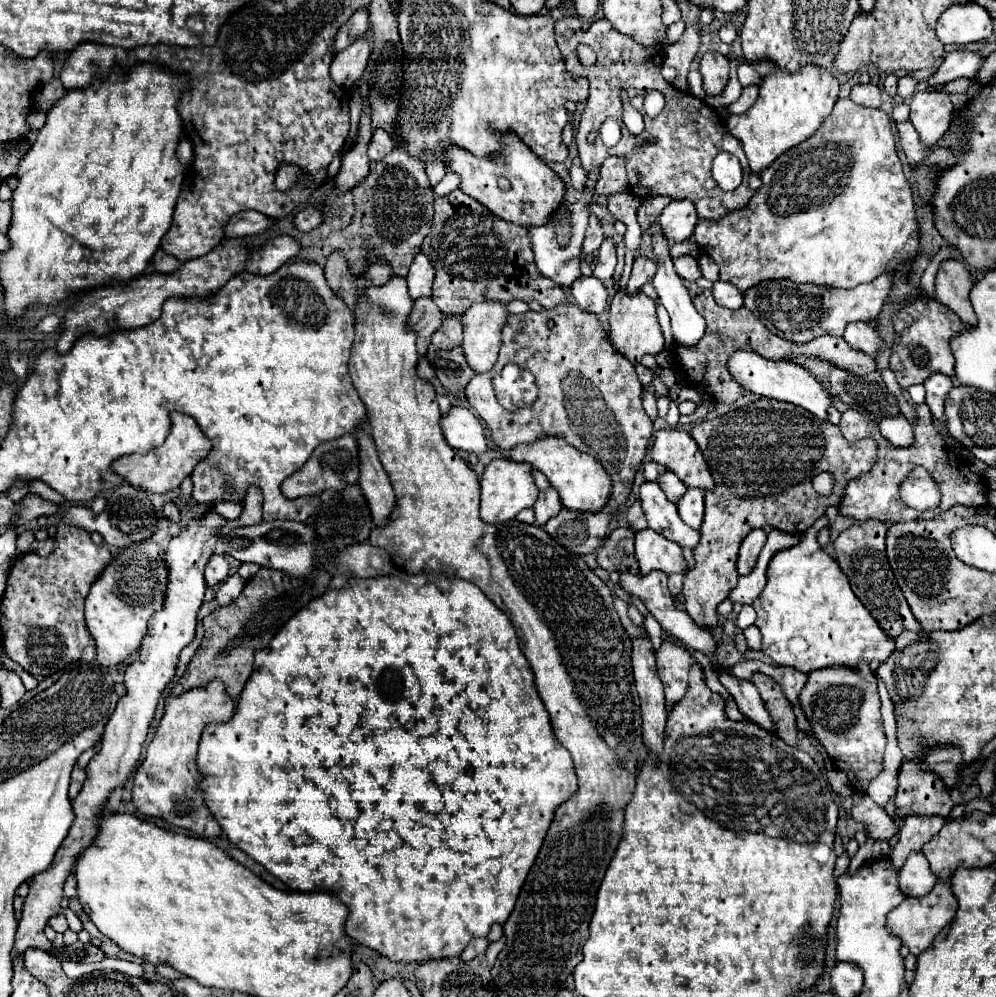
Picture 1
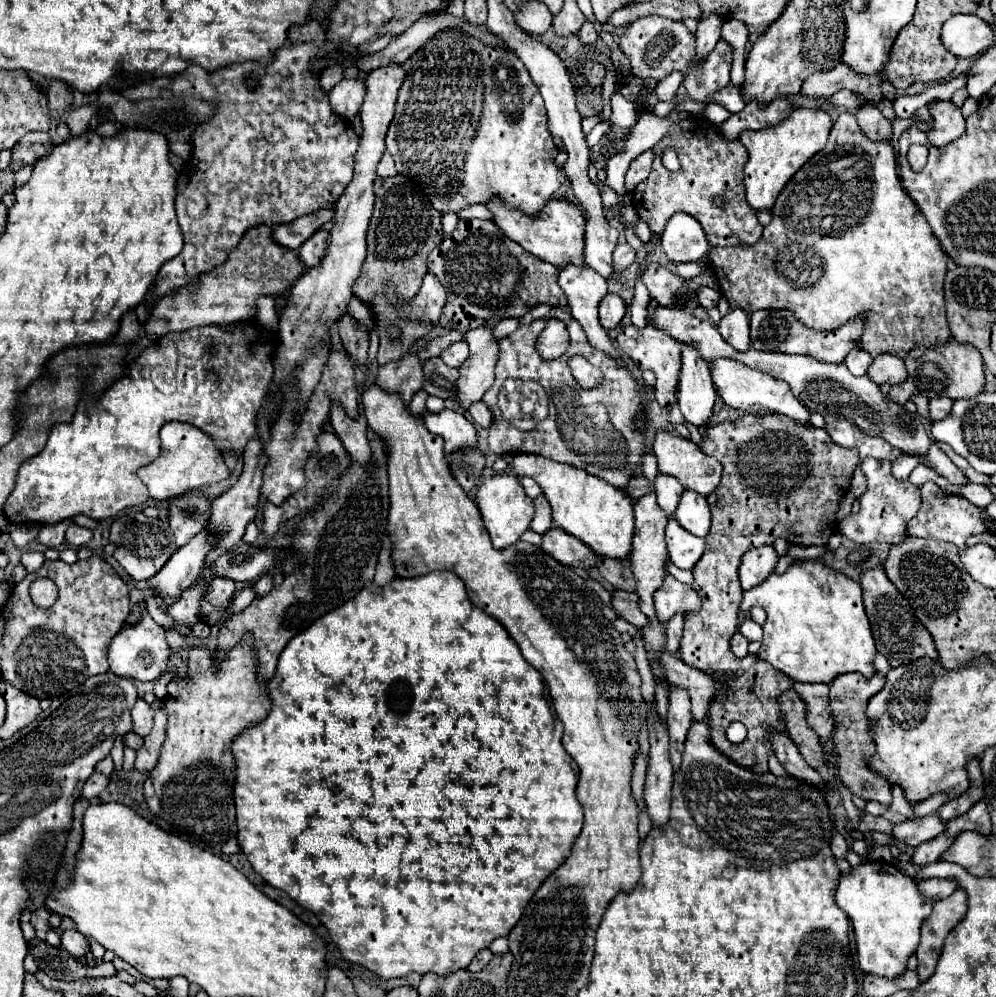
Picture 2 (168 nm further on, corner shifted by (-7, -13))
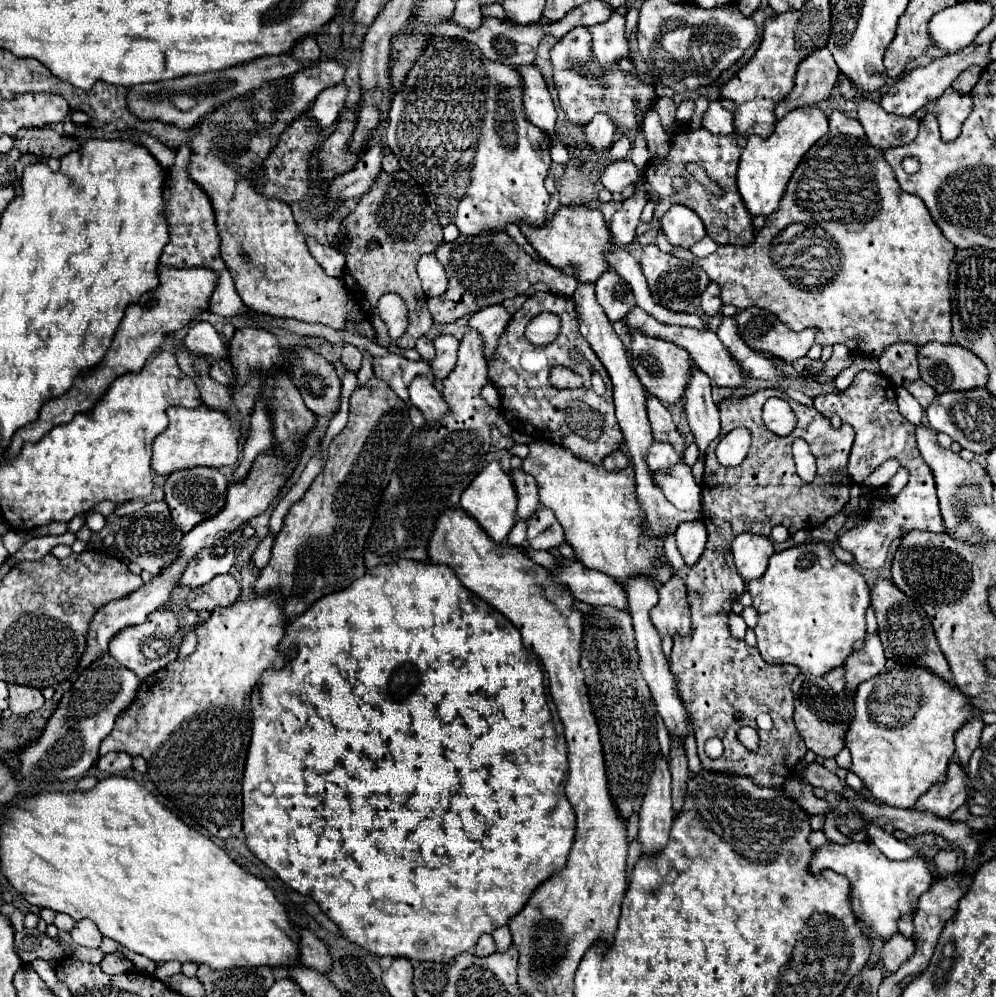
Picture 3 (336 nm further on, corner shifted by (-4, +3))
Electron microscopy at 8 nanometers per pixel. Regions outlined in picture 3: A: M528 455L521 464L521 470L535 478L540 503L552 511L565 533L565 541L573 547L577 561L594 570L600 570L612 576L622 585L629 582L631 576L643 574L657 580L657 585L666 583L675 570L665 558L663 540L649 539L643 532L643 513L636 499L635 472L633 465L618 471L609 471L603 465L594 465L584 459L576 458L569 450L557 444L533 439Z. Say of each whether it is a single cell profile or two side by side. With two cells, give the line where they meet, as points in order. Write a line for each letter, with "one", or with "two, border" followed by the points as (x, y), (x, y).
A: one

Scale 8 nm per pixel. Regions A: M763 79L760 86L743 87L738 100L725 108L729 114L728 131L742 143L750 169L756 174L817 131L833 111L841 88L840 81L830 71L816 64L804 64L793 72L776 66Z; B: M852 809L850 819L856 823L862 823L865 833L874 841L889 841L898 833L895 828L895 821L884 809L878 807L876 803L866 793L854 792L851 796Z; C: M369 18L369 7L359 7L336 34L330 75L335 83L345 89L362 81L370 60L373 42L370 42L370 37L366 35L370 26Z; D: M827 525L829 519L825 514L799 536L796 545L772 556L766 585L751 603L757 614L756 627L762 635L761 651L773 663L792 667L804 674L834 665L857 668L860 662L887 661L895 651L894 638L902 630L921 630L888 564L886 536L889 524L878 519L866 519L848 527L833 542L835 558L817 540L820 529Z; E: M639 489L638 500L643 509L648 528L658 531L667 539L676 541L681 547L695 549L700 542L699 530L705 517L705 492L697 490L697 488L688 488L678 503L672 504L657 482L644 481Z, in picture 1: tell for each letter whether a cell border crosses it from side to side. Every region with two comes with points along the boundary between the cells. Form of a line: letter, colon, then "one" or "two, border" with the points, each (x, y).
A: two, border (759, 86), (755, 100), (745, 111), (729, 115)
B: one
C: two, border (365, 34), (356, 36), (342, 50), (335, 52)
D: two, border (835, 558), (839, 569), (847, 578), (851, 591), (893, 638)
E: two, border (677, 504), (676, 508), (679, 516), (689, 526), (698, 531)

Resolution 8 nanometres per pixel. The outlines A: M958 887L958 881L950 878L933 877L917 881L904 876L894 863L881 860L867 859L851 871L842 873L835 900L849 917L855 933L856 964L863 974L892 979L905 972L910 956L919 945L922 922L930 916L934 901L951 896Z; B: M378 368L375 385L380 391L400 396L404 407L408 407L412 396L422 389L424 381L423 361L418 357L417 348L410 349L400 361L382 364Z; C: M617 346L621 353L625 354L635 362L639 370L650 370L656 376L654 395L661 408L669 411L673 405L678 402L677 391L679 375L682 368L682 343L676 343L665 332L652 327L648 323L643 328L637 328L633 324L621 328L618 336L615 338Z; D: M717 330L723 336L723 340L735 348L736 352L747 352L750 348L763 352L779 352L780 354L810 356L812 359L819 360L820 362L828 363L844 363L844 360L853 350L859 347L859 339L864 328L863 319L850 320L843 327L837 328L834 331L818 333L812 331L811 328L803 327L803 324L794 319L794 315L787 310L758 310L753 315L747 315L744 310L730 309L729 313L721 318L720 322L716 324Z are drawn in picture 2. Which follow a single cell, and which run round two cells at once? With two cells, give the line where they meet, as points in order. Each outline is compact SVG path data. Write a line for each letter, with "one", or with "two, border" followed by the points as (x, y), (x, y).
A: two, border (918, 881), (918, 889), (928, 898), (934, 900)
B: one
C: one
D: two, border (751, 316), (748, 321), (750, 347)

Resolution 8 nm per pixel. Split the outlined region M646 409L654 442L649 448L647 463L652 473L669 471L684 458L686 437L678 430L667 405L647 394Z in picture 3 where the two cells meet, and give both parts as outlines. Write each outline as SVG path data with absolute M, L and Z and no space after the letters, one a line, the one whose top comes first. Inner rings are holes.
M647 394L646 409L648 410L649 424L652 428L654 441L667 442L679 454L680 459L684 458L686 437L675 425L667 405L656 399L656 396Z
M653 442L649 448L647 463L652 473L669 471L676 463L681 462L679 454L667 442Z

